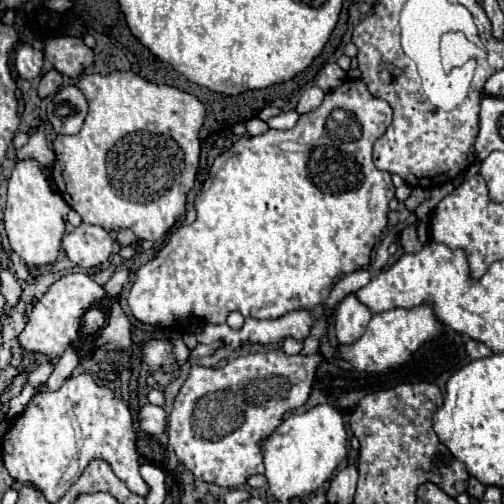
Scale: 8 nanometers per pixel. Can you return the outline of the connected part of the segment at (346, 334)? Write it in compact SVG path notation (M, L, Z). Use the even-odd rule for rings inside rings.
M347 295L339 307L337 307L337 319L335 319L335 331L339 345L351 345L365 333L367 323L371 319L371 311L359 303L353 295Z

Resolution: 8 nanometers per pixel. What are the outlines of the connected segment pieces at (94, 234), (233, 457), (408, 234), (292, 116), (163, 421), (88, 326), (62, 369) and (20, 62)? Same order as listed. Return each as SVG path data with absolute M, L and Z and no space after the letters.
M81 223L73 233L63 237L67 257L79 267L99 267L111 255L111 237L99 225Z
M271 349L263 353L237 357L221 369L193 365L187 381L175 397L173 411L169 415L169 445L173 447L177 459L189 471L193 471L197 479L231 489L243 485L247 477L263 473L265 467L259 441L273 433L273 429L283 421L283 415L287 411L301 407L309 399L315 369L321 363L321 359L321 355L285 355L281 349Z
M407 225L403 231L401 231L401 245L407 253L417 253L423 245L417 237L417 225Z
M287 111L287 113L281 113L277 117L271 117L267 121L267 125L269 125L269 129L291 129L297 123L297 119L299 119L297 111Z
M145 405L141 407L139 411L139 425L145 433L153 435L153 437L159 437L165 429L167 429L167 413L163 407L157 407L157 405Z
M99 307L89 309L87 315L85 315L85 319L83 319L83 331L87 335L91 335L91 333L99 331L103 325L105 325L105 313Z
M77 349L65 351L65 355L55 363L55 369L53 369L53 373L49 375L49 379L45 383L45 389L47 391L57 391L61 387L61 383L71 375L71 371L77 367L77 363L79 363Z
M21 45L15 57L15 69L23 79L35 79L43 67L43 53L31 45Z

